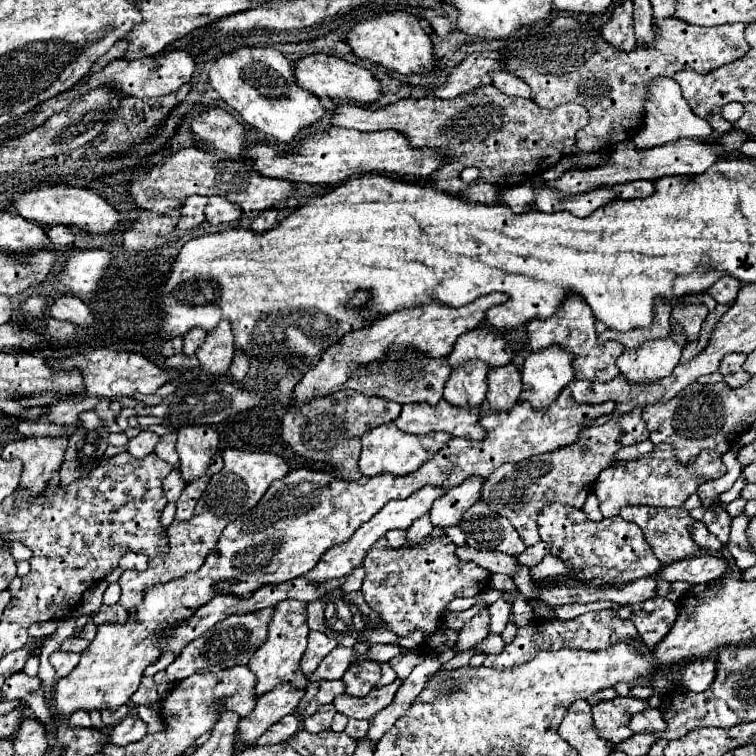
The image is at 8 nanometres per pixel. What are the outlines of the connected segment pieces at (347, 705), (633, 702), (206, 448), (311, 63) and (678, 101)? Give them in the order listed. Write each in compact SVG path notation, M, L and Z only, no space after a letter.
M395 679L393 683L389 683L389 685L385 685L385 687L373 689L373 691L367 693L365 697L351 697L351 695L343 693L343 695L335 697L333 705L335 705L335 709L337 709L339 713L343 713L343 715L347 715L347 717L351 717L351 719L367 719L367 721L369 721L369 719L373 719L383 707L387 707L387 705L393 701L399 685L401 685L401 679Z
M615 697L615 701L603 701L591 707L595 733L613 745L619 741L625 741L627 737L631 737L629 719L633 717L633 713L639 713L645 709L647 709L647 703L635 697Z
M189 425L177 431L179 473L185 483L207 475L213 457L219 453L219 437L211 427Z
M307 55L305 59L297 61L295 67L297 85L311 91L317 97L337 99L337 101L355 101L359 105L371 105L381 97L381 83L371 75L371 71L351 65L349 61L327 57L327 55Z
M659 77L659 79L655 79L649 85L649 97L645 101L645 109L647 109L647 113L645 113L645 125L631 139L633 145L639 151L651 149L655 145L671 143L671 141L677 141L677 139L685 139L685 137L709 137L713 133L711 127L691 111L691 107L687 105L687 101L681 95L679 85L673 79L669 79L669 77Z

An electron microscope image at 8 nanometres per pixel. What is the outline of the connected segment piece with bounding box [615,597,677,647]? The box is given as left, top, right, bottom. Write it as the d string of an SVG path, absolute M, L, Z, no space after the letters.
M653 597L641 603L617 607L615 611L621 619L631 619L635 623L639 637L649 647L657 645L665 637L677 617L675 603L667 601L665 597Z

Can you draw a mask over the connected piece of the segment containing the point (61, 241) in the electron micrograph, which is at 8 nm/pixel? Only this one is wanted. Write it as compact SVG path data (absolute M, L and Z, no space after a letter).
M55 225L55 227L51 227L51 229L47 231L47 235L49 235L49 239L51 239L51 243L53 243L55 247L69 247L69 245L75 243L75 233L73 233L73 229L67 229L65 225Z

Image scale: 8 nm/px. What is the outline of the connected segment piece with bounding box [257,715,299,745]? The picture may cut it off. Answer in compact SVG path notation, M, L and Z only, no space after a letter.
M295 715L283 717L279 723L275 723L271 729L267 729L267 733L263 733L263 737L259 737L257 745L277 745L277 743L285 743L289 741L295 733L299 731L299 721Z

